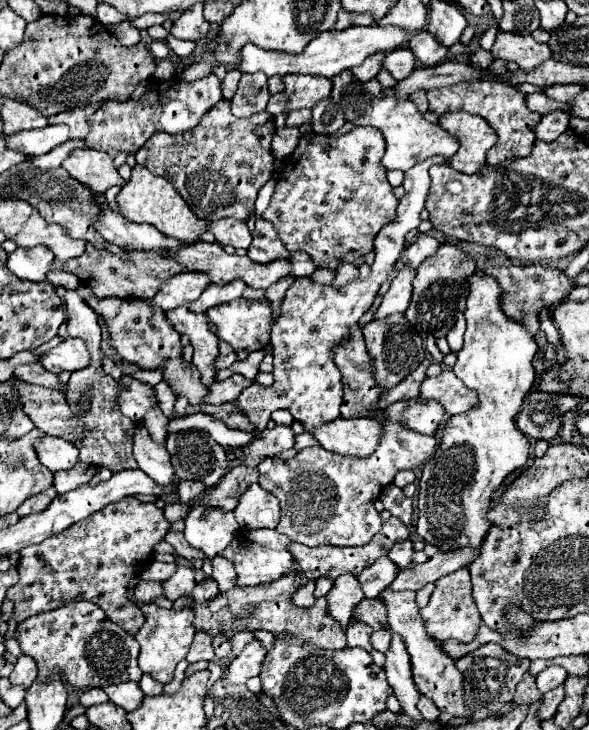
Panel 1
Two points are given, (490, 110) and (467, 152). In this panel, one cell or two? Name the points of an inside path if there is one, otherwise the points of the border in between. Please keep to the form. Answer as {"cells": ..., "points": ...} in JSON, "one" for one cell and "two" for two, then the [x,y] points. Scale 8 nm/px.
{"cells":"two","points":[[440,117],[444,113],[449,112],[466,112],[484,117],[490,123],[497,133],[497,143],[489,150],[486,164]]}

